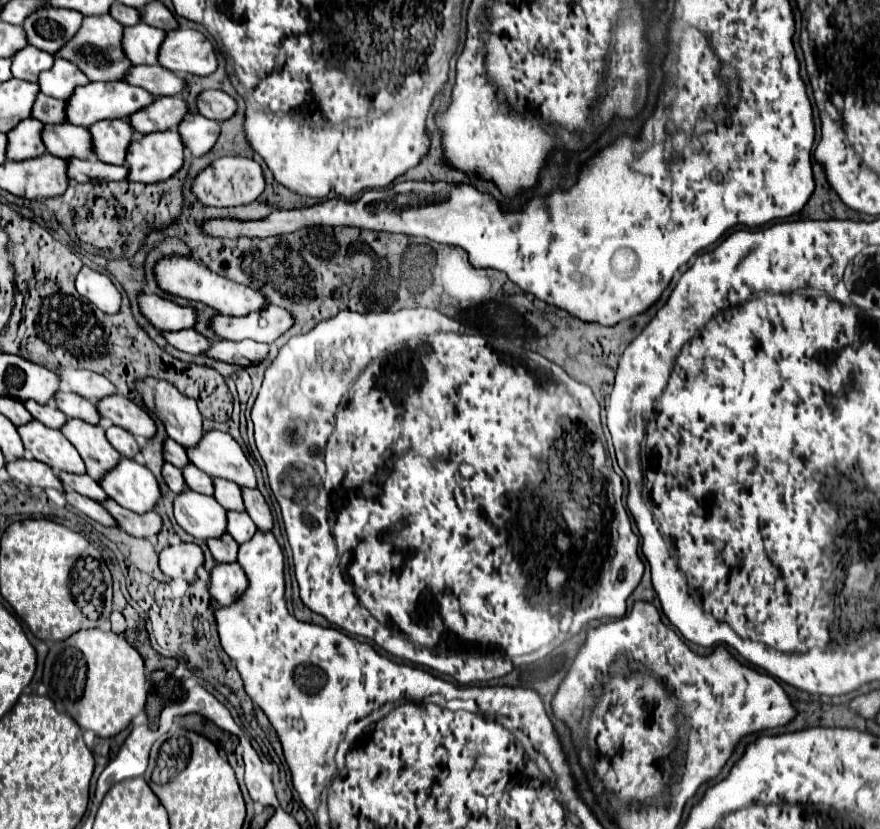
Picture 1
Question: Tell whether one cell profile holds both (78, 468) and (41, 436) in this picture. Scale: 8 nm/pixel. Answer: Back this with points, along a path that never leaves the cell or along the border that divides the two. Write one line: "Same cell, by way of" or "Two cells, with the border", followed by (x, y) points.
Same cell, by way of (50, 449)

